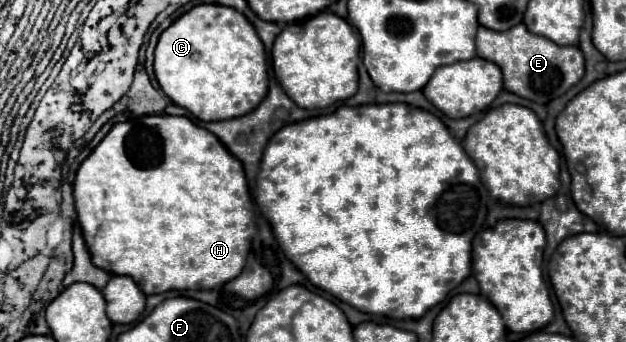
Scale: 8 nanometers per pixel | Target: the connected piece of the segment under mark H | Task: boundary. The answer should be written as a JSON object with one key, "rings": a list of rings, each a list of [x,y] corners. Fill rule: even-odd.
{"rings":[[[150,114],[150,116],[132,118],[132,120],[126,120],[126,122],[112,126],[112,130],[106,134],[106,138],[80,164],[74,180],[74,200],[77,221],[82,226],[82,234],[84,234],[86,246],[90,248],[90,256],[92,256],[94,264],[110,274],[130,276],[142,288],[142,292],[146,296],[168,292],[168,290],[214,290],[214,288],[234,280],[234,276],[238,276],[246,264],[246,256],[248,256],[252,238],[256,234],[255,208],[247,186],[246,176],[244,176],[242,162],[238,158],[234,158],[212,132],[196,126],[186,116]]]}

